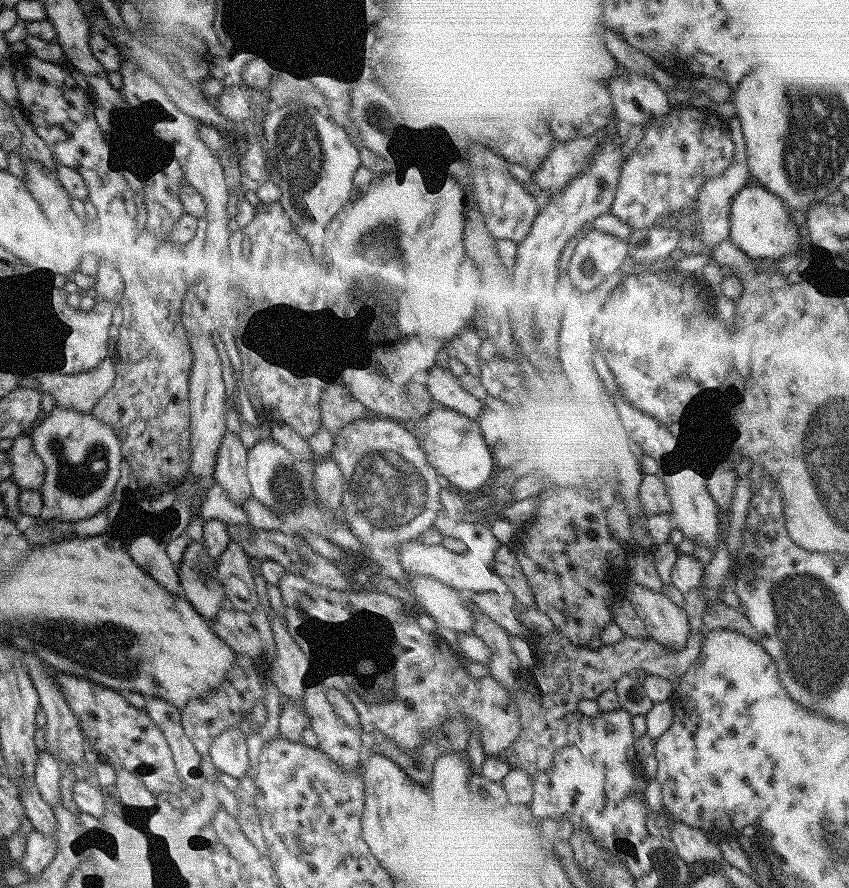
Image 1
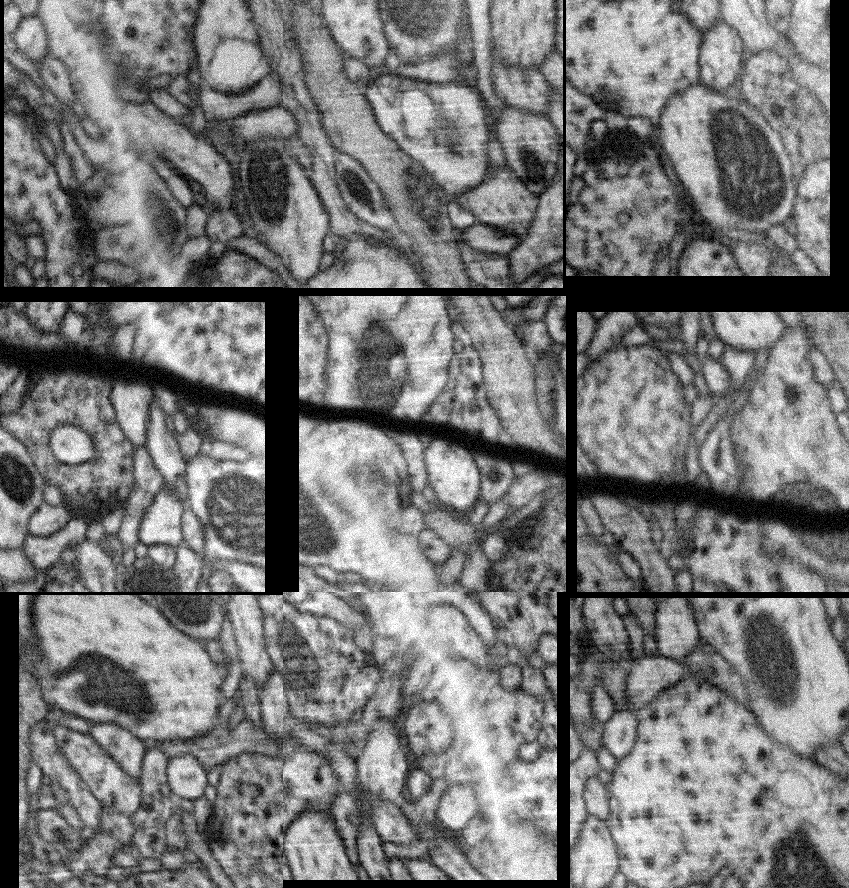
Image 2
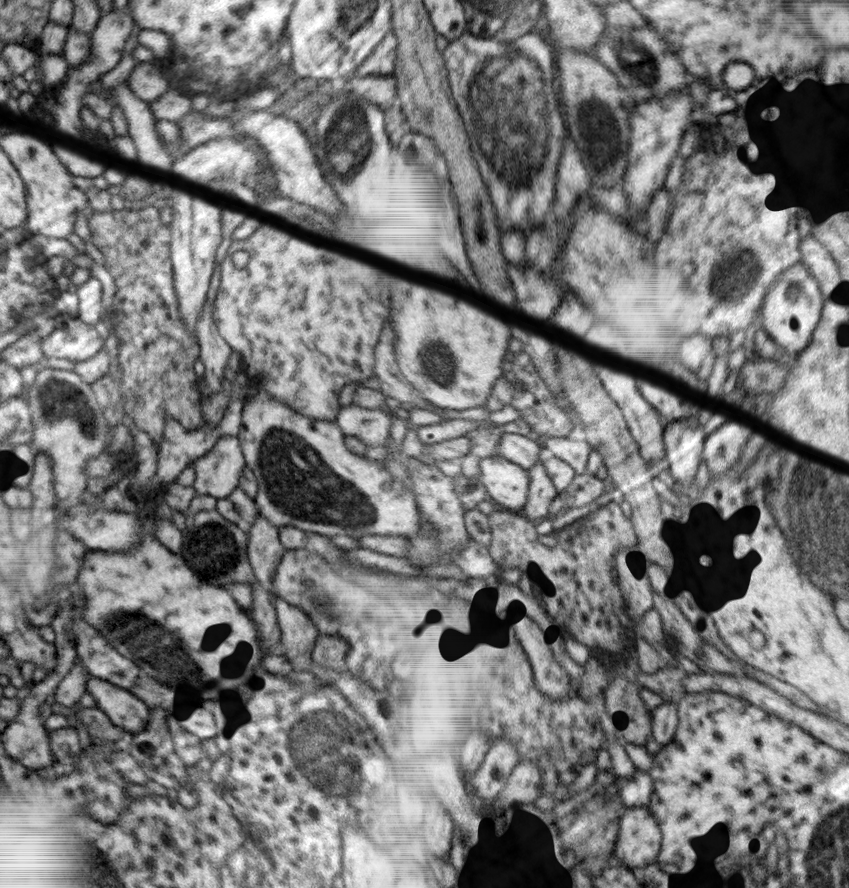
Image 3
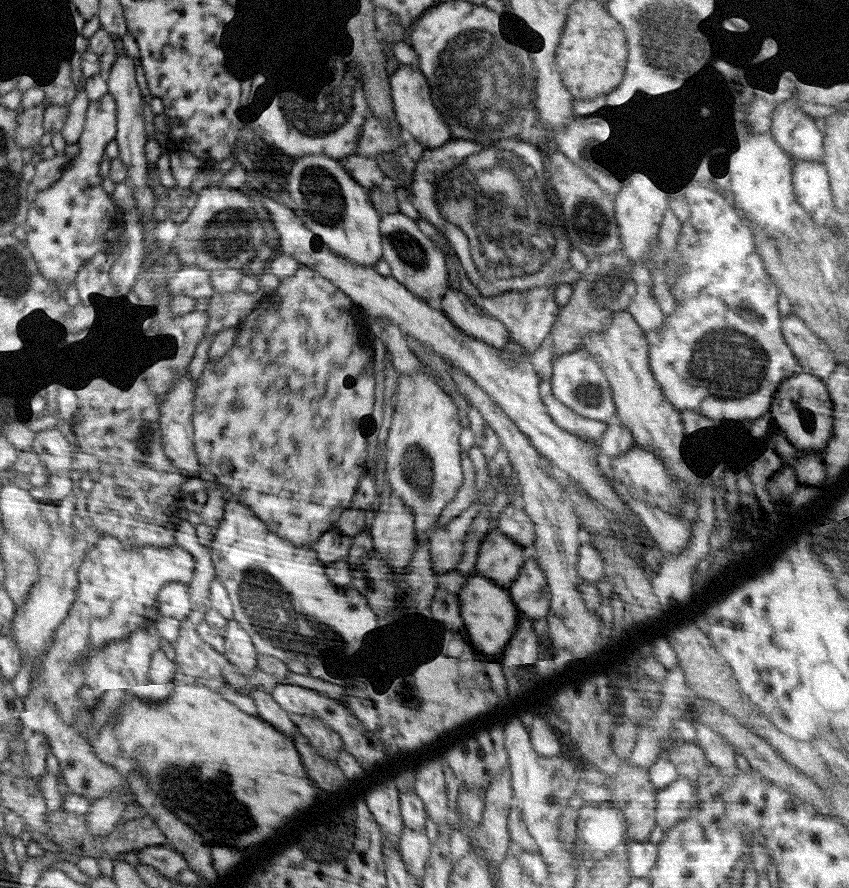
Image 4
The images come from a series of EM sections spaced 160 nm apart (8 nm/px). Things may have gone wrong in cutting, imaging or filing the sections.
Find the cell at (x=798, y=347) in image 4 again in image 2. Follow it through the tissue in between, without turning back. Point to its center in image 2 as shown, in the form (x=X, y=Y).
(x=755, y=260)

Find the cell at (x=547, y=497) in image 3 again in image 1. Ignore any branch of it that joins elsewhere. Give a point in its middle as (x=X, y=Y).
(x=499, y=423)

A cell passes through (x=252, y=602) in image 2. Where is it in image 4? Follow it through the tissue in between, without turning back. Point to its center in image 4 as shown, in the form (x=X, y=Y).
(x=239, y=648)

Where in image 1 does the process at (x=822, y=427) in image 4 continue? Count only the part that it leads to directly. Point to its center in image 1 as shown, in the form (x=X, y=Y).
(x=759, y=224)

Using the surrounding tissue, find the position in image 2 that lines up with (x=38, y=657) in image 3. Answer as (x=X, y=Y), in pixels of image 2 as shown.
(x=31, y=728)

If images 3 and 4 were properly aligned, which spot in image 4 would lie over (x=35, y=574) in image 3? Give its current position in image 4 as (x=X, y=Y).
(x=14, y=707)

